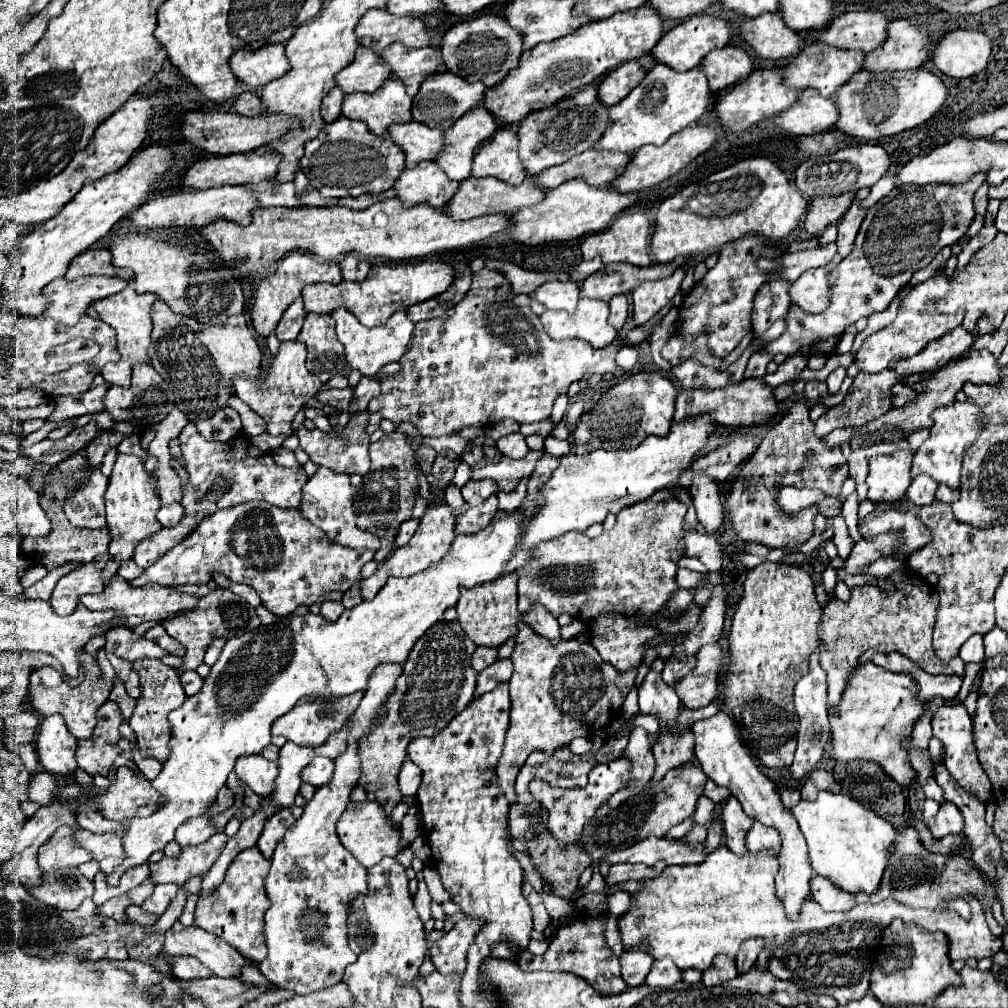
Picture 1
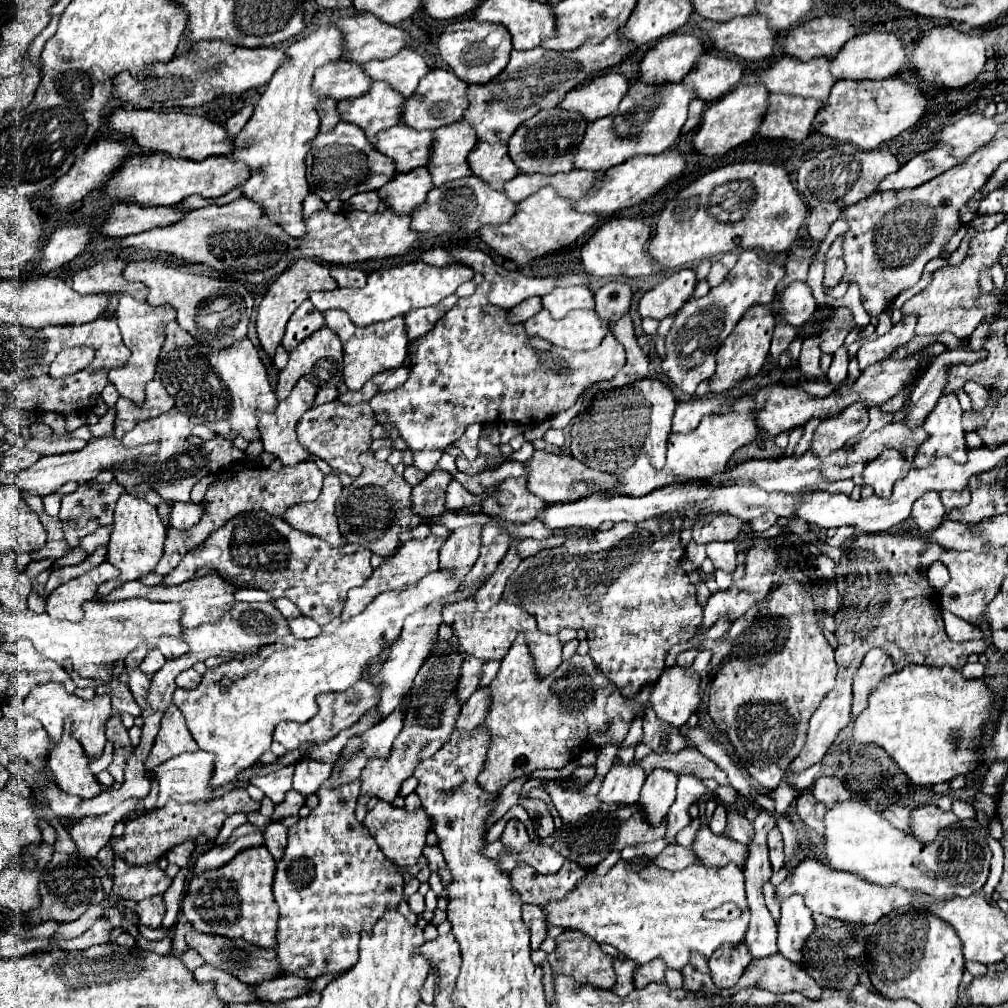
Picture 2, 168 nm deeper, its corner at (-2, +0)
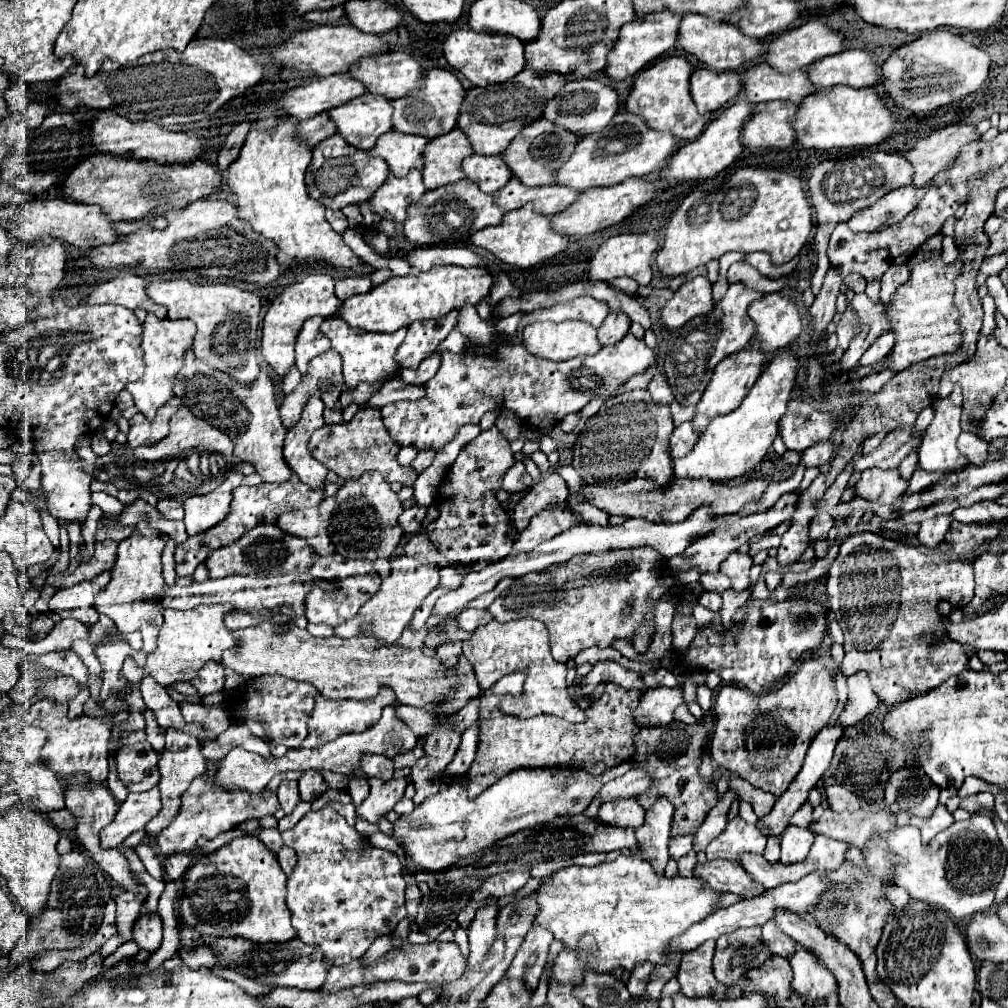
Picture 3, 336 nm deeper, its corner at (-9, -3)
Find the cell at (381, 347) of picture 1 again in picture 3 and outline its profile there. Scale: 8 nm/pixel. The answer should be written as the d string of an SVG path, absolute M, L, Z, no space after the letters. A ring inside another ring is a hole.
M337 316L325 318L321 328L327 334L327 338L331 340L331 348L337 350L343 358L343 376L345 376L347 388L353 390L361 382L385 384L397 374L399 364L395 360L395 350L403 342L407 328L399 328L397 332L363 332L359 328L351 328L347 322L343 322Z

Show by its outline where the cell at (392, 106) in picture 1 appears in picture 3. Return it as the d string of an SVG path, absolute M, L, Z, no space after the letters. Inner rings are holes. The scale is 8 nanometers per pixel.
M365 92L363 96L329 110L337 132L353 146L371 150L379 136L393 130L393 106L385 96Z

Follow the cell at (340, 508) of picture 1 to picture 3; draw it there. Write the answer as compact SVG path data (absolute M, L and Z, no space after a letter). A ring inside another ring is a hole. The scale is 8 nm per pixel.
M335 496L325 498L319 506L303 508L303 510L291 510L279 516L277 526L285 532L291 532L295 536L303 536L317 554L325 556L335 550L331 536L329 536L329 520L337 506Z

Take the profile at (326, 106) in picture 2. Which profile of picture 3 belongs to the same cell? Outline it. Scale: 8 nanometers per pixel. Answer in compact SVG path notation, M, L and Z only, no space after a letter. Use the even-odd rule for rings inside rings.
M321 112L319 116L313 116L309 120L303 120L299 126L299 136L309 142L309 146L317 146L321 140L333 136L337 132L331 116L327 112Z

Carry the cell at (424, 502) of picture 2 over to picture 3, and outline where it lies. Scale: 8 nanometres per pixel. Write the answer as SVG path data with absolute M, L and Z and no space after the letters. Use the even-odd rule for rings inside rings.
M413 504L409 510L403 512L403 516L399 516L399 524L403 528L403 532L407 534L415 534L421 530L421 522L427 516L427 506L419 506Z

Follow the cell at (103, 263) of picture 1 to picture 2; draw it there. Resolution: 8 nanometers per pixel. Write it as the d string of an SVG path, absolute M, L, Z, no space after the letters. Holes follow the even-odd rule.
M112 259L112 261L104 261L98 263L94 267L88 267L80 273L74 275L72 279L72 289L80 295L88 295L88 293L128 293L132 297L136 297L138 301L146 301L146 287L142 283L128 283L124 279L124 261L122 259Z

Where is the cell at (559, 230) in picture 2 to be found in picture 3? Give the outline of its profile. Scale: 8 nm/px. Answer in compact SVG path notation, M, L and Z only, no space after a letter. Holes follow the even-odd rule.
M525 204L523 208L511 210L505 214L503 224L499 226L487 226L471 236L471 242L487 252L491 252L495 258L499 258L505 264L519 266L519 268L531 268L541 264L543 260L549 260L563 252L569 244L569 236L557 232L551 228L551 216L545 216L533 208L533 204Z

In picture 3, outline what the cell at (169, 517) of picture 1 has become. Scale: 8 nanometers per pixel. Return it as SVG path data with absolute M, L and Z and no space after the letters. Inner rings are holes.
M231 466L229 476L225 478L223 484L219 484L213 492L203 494L203 496L191 496L183 502L185 506L185 528L187 534L199 534L223 520L229 512L229 502L231 502L231 492L243 482L243 474Z

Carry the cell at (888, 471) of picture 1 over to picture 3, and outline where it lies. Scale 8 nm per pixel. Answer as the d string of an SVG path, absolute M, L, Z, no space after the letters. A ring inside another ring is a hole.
M869 468L863 472L855 488L857 488L857 494L867 500L877 500L881 504L893 504L905 496L907 484L909 482L901 478L899 468L893 468L893 470Z

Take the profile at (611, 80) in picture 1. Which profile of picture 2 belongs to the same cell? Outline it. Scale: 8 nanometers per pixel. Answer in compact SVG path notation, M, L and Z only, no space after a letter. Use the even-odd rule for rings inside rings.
M608 73L568 91L558 107L578 111L588 123L592 123L598 117L612 115L628 93L628 87L630 85L622 75Z

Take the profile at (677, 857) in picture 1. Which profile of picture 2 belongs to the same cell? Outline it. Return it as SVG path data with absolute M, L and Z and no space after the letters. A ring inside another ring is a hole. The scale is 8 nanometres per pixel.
M706 825L698 829L692 849L696 851L702 865L712 865L712 867L722 867L734 861L736 865L740 865L740 869L744 869L748 857L746 845L736 843L724 835L714 835Z

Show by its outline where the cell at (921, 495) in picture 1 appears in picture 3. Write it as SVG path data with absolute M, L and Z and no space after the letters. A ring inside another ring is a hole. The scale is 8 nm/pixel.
M939 514L931 520L921 522L921 528L917 532L921 544L929 548L935 548L937 544L941 544L945 538L945 532L949 530L949 524L951 524L951 514Z

